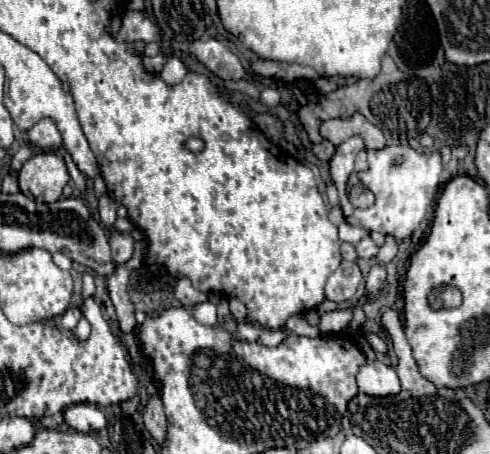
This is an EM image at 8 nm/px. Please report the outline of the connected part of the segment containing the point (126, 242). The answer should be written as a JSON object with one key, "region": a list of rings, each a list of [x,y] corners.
{"region":[[[111,232],[111,250],[113,250],[113,258],[117,264],[125,264],[131,256],[133,256],[133,238],[127,232]]]}

